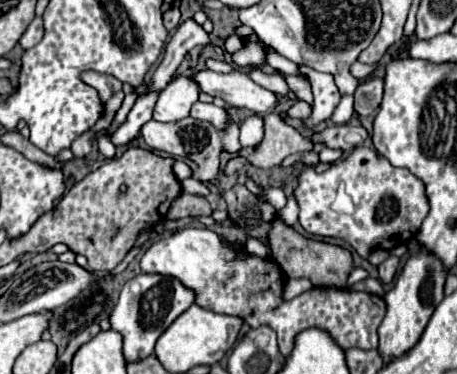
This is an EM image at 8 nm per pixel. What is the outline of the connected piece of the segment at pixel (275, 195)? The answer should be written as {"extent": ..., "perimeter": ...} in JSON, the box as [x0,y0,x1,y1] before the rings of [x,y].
{"extent":[245,177,287,210],"perimeter":[[[248,177],[246,178],[245,186],[251,193],[274,206],[276,210],[282,209],[287,203],[287,197],[280,188],[269,187],[268,189],[263,189]]]}

